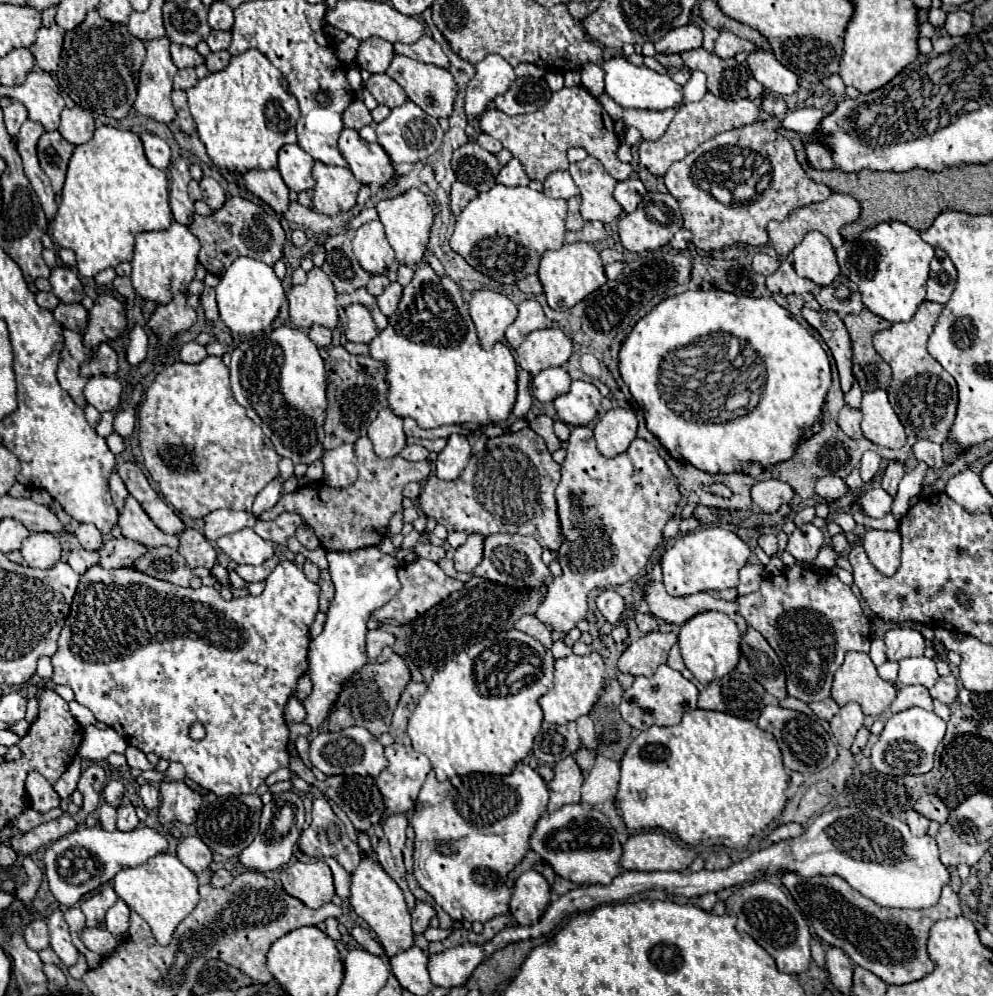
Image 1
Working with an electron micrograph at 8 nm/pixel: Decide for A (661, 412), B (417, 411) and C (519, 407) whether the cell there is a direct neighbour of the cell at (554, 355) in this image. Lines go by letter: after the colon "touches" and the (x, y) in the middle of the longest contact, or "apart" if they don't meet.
A: apart
B: touches (515, 360)
C: touches (526, 370)

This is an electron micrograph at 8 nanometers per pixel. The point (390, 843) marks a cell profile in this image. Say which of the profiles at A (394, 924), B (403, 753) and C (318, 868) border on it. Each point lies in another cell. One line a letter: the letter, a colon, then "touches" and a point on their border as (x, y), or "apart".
A: touches (393, 880)
B: touches (398, 813)
C: apart

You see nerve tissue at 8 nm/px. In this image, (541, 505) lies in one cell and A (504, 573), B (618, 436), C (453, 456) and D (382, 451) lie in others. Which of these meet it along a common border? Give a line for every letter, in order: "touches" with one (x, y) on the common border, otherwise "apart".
A: touches (519, 534)
B: apart
C: touches (458, 476)
D: apart

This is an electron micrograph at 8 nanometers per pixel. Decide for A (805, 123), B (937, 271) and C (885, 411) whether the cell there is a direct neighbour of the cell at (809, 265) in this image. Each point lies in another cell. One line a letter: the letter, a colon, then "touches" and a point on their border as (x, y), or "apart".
A: apart
B: apart
C: apart

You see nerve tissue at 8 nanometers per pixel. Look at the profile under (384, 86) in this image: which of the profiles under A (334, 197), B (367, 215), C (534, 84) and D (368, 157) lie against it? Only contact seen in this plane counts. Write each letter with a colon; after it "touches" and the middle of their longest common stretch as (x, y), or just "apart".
A: apart
B: apart
C: apart
D: apart

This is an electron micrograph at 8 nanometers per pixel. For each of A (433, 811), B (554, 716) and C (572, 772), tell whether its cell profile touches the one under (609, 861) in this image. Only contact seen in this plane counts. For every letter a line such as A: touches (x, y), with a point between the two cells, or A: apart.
A: touches (534, 830)
B: apart
C: touches (561, 807)

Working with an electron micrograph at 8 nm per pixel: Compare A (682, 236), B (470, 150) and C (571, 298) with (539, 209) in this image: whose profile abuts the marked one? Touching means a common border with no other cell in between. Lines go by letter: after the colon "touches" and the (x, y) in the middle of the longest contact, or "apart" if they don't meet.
A: apart
B: touches (489, 189)
C: touches (543, 255)

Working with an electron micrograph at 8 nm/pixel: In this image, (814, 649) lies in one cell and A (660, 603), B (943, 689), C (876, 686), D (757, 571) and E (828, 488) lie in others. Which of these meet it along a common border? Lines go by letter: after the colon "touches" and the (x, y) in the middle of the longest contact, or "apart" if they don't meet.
A: touches (741, 614)
B: apart
C: touches (842, 664)
D: touches (754, 590)
E: apart

